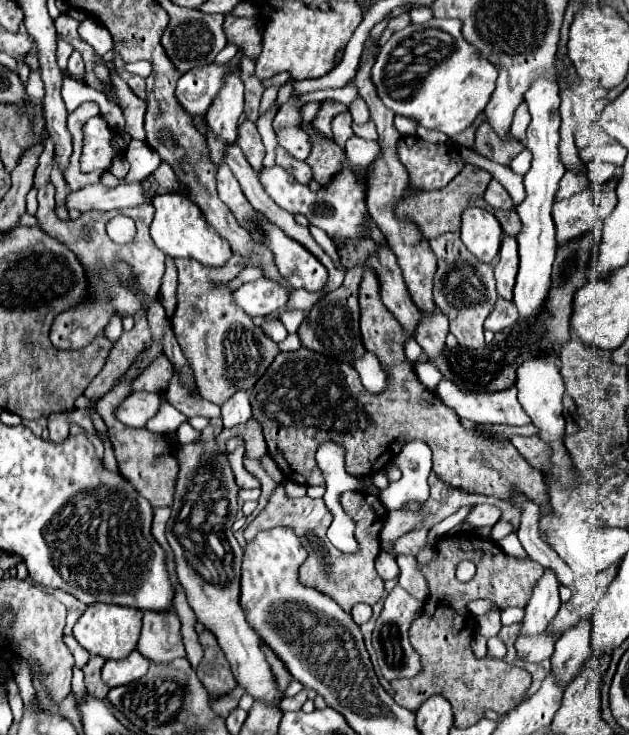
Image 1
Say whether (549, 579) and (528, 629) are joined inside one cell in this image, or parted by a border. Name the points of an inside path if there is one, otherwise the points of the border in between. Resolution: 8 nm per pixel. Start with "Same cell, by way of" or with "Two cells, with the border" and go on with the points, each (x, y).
Same cell, by way of (536, 618)

